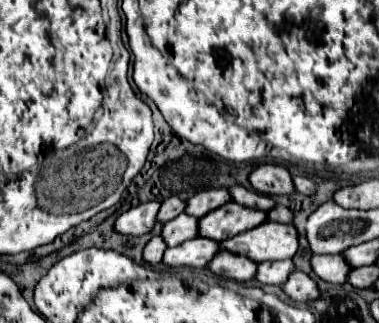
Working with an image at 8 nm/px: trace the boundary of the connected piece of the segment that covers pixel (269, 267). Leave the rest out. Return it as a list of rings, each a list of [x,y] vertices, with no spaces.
[[[284,259],[284,261],[272,261],[272,263],[260,263],[256,279],[260,283],[270,283],[270,285],[284,285],[284,279],[294,271],[294,261]]]

